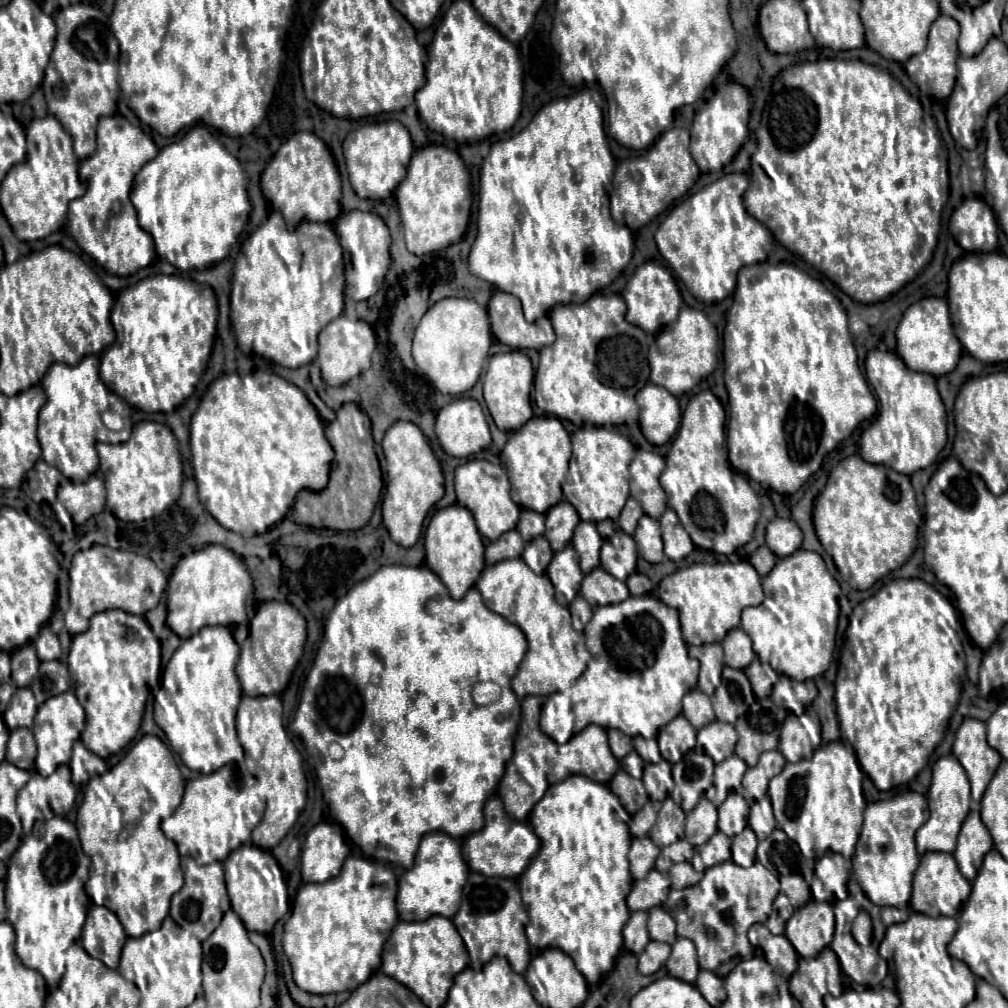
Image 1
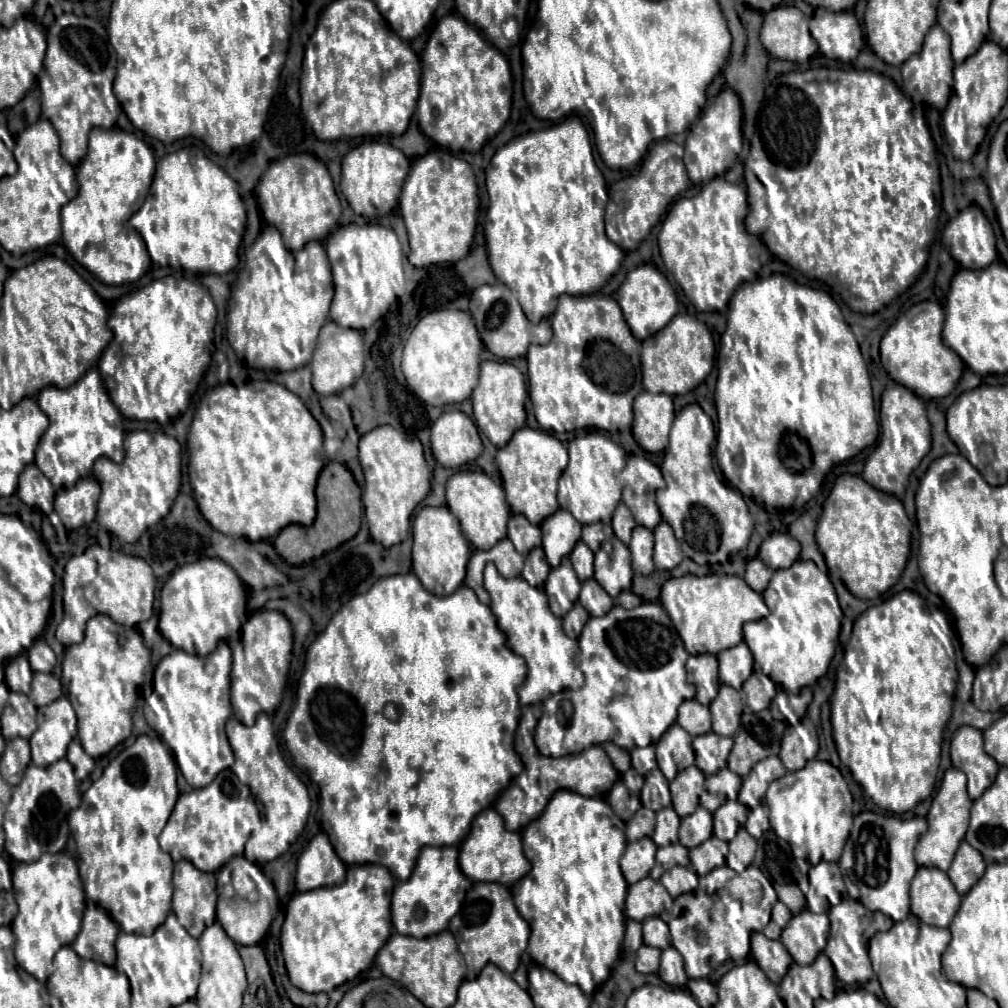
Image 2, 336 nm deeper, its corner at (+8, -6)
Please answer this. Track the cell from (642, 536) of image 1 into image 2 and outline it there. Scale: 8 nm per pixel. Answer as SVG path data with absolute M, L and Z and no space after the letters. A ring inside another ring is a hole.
M635 527L631 543L629 543L631 559L633 559L633 569L635 573L641 575L651 575L655 565L653 565L653 531L645 527Z

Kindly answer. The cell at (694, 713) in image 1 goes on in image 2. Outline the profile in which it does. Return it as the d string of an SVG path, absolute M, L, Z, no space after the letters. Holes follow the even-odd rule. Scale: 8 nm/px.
M689 699L683 701L679 707L679 717L677 723L693 737L705 735L711 731L711 711L709 707L703 707L699 701Z

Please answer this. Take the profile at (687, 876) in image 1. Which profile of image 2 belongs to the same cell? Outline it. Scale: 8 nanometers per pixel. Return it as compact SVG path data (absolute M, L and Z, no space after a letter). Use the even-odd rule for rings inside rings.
M673 867L661 875L663 887L669 891L671 897L683 895L683 893L693 893L697 889L697 873L691 867Z

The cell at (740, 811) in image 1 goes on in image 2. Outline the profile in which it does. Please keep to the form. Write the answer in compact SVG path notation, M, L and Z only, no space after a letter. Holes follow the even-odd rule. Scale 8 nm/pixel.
M727 801L713 813L713 833L723 841L731 841L737 829L745 823L749 809L739 801Z

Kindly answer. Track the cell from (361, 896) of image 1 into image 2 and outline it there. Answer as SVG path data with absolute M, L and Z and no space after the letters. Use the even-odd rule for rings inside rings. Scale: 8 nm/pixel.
M383 865L349 867L345 883L295 893L287 905L281 949L289 979L307 993L329 993L365 971L391 935L391 891L395 877Z

